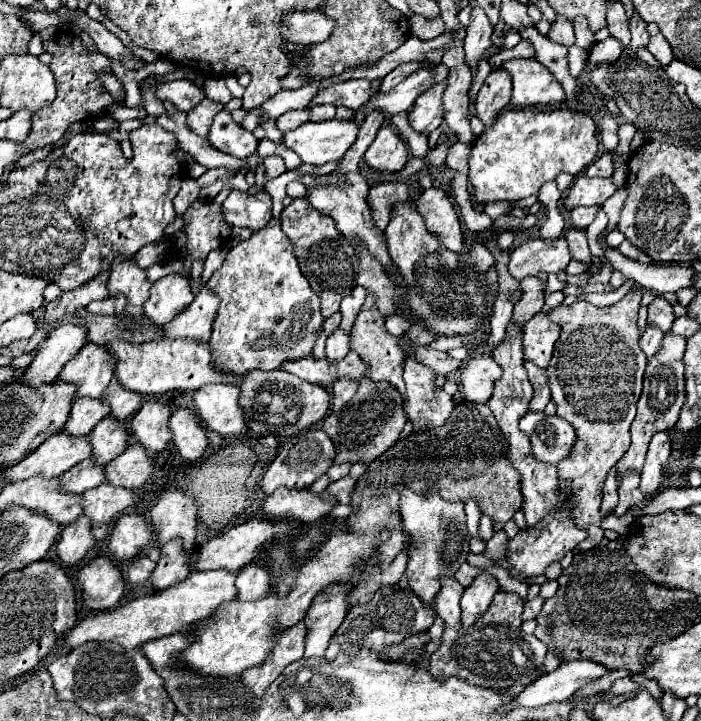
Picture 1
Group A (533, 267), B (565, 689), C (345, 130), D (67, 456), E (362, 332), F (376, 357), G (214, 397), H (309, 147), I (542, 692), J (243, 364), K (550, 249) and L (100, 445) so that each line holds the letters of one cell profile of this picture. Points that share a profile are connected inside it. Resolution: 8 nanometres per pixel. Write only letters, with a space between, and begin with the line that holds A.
A K
B I
C H
D
E F
G
J
L

